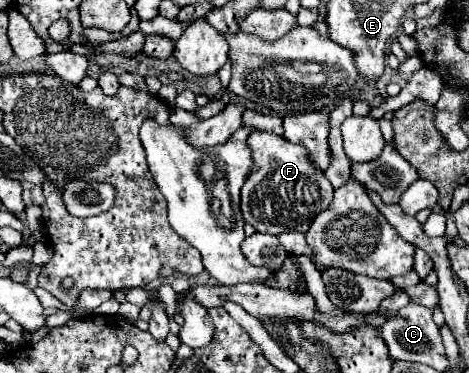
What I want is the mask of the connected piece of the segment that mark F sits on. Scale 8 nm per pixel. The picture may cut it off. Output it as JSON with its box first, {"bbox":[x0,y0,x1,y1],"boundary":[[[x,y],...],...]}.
{"bbox":[241,131,333,233],"boundary":[[[253,131],[249,135],[249,145],[253,149],[255,163],[249,181],[241,189],[241,211],[245,221],[251,223],[259,233],[305,233],[311,227],[311,221],[323,213],[333,199],[333,187],[329,179],[313,165],[303,145],[285,141],[275,133]]]}

